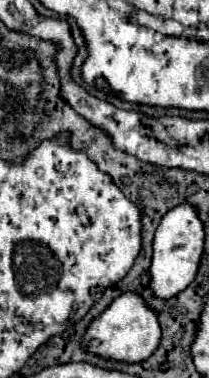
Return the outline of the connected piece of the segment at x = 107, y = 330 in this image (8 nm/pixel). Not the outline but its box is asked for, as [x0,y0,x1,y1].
[83,292,161,362]

